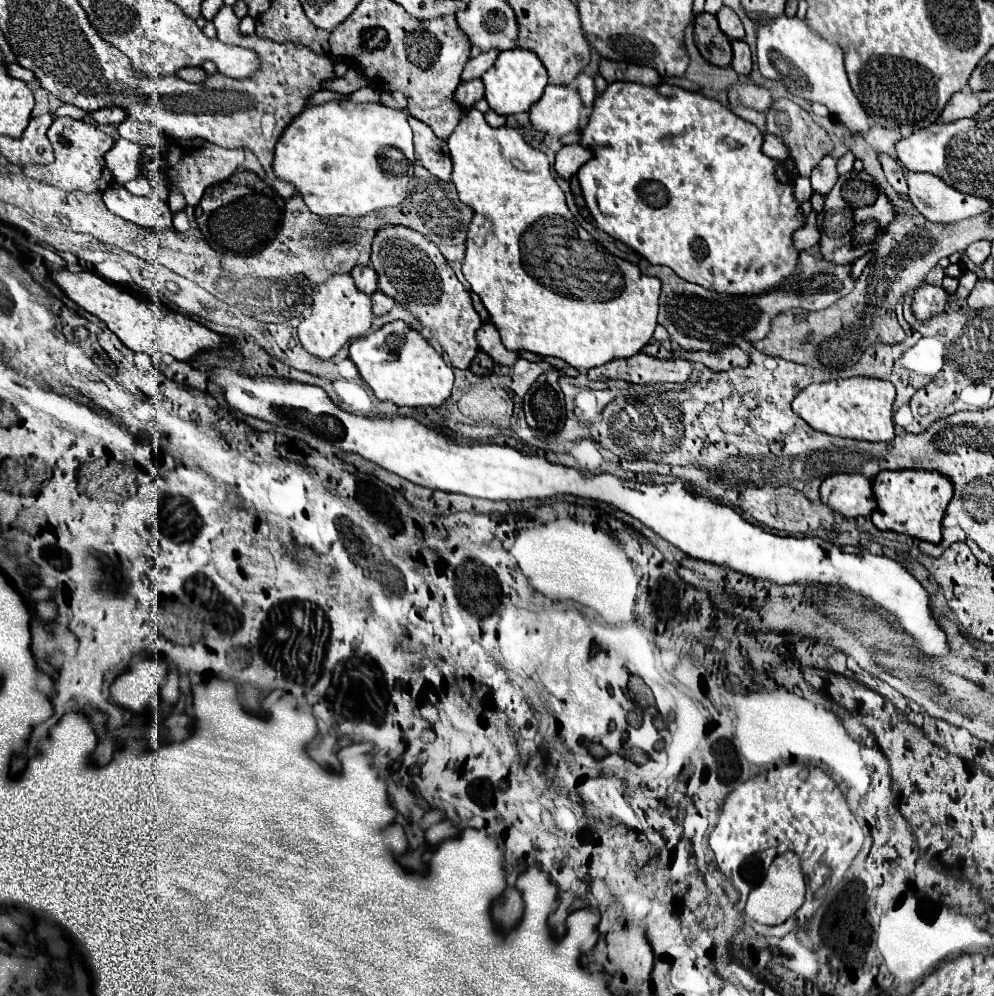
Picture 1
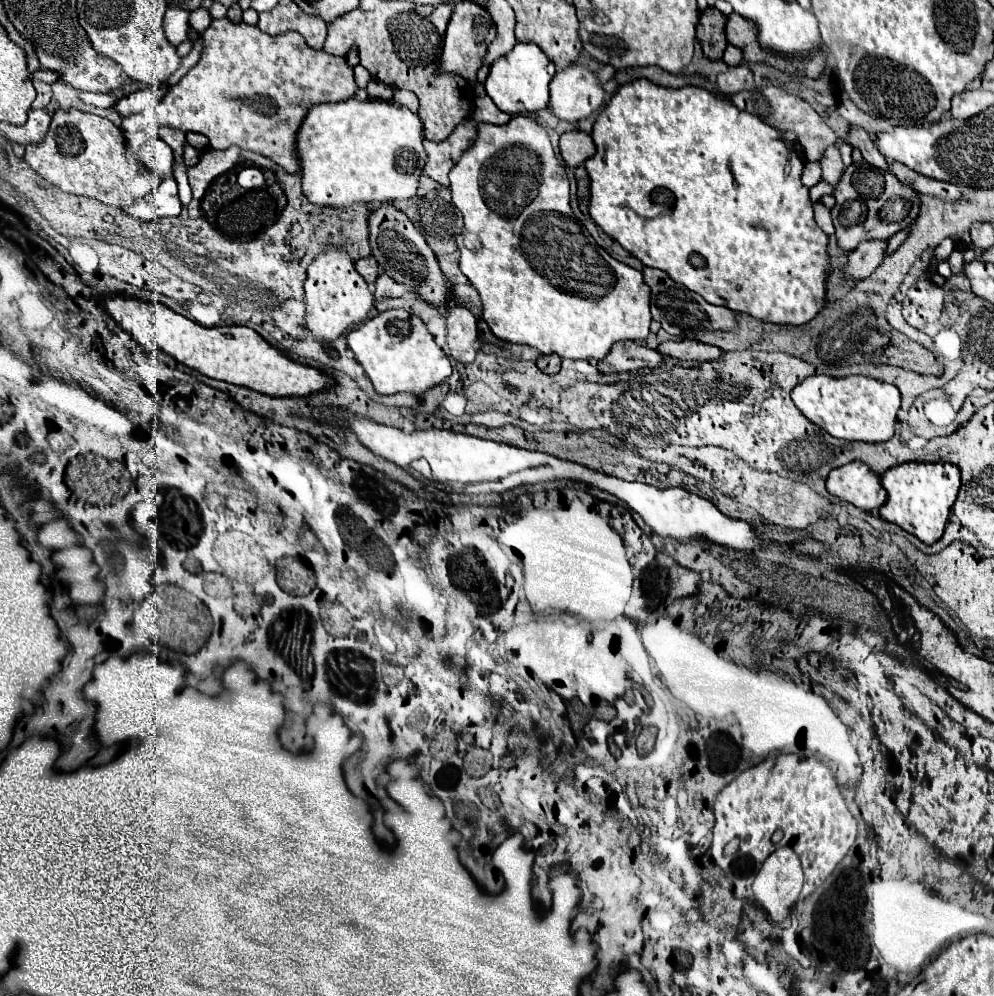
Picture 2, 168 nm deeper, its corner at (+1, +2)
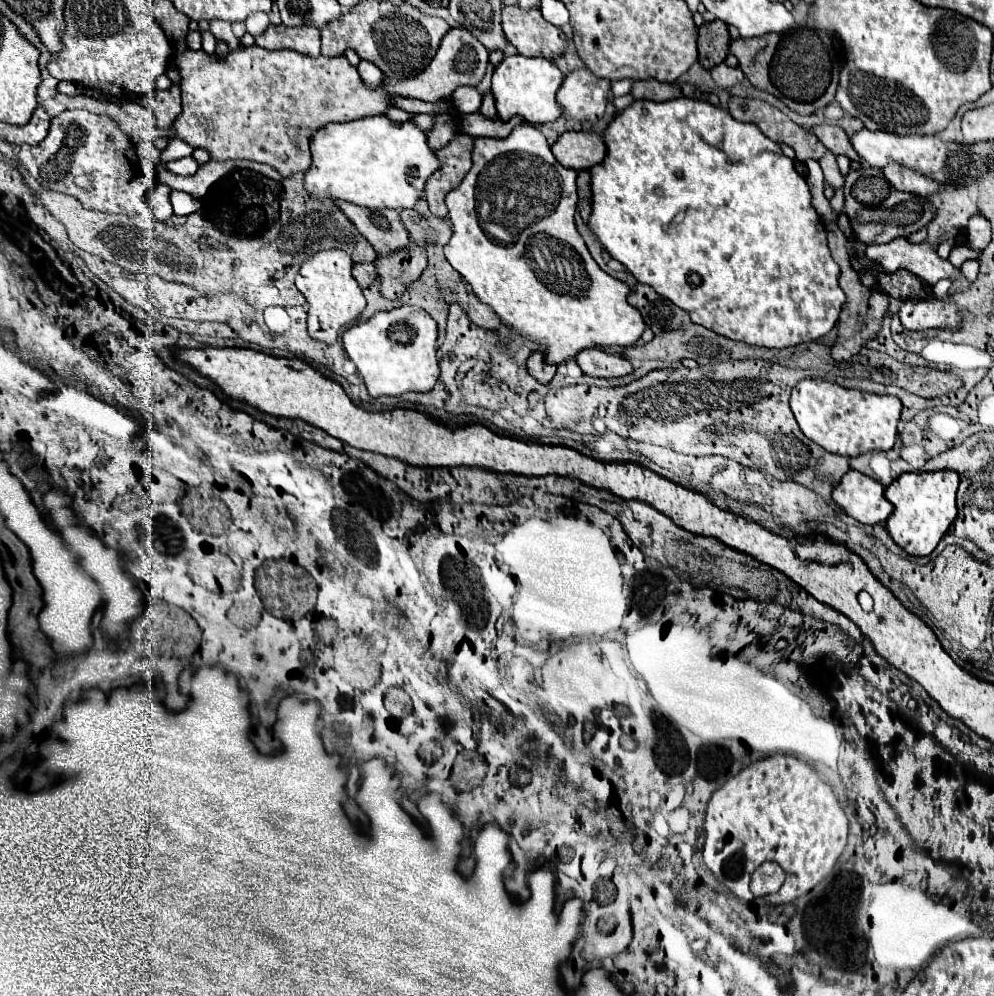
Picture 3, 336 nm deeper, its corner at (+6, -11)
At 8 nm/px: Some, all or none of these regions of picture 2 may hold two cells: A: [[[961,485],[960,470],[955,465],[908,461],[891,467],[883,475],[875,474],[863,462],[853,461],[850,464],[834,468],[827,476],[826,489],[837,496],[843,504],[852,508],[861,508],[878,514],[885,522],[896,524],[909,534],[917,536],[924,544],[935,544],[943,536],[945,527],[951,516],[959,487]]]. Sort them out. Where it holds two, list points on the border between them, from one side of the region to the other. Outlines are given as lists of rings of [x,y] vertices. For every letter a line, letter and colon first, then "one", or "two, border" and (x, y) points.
A: two, border (880, 475), (880, 483), (885, 490), (886, 500), (877, 509), (877, 513)

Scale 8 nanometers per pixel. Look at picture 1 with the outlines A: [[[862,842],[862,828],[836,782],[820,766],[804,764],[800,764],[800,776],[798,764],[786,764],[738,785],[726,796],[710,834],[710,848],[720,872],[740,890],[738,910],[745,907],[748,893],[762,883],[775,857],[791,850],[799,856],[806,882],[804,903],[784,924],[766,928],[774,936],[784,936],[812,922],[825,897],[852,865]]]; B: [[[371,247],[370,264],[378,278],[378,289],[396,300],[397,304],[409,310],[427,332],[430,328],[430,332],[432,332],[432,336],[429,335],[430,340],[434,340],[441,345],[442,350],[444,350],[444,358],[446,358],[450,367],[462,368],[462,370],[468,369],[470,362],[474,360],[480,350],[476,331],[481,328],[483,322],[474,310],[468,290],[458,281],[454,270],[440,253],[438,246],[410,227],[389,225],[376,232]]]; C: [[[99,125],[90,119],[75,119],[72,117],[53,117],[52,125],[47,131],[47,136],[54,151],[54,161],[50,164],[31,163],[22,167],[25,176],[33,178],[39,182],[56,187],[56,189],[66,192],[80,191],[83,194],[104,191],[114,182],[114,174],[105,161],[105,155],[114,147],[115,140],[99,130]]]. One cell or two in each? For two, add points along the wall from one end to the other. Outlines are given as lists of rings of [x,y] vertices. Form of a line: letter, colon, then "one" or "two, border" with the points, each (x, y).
A: one
B: one
C: one

